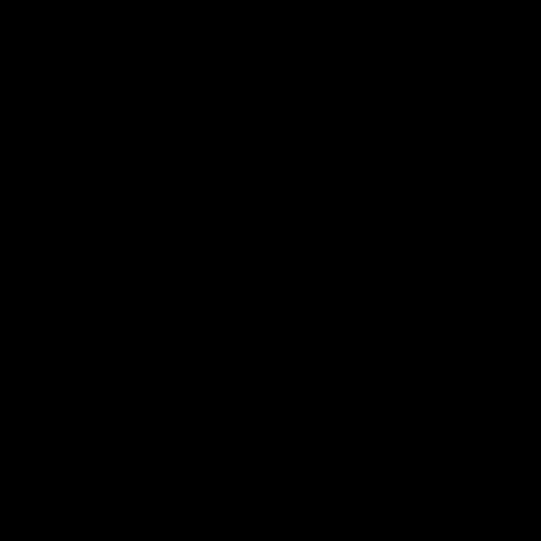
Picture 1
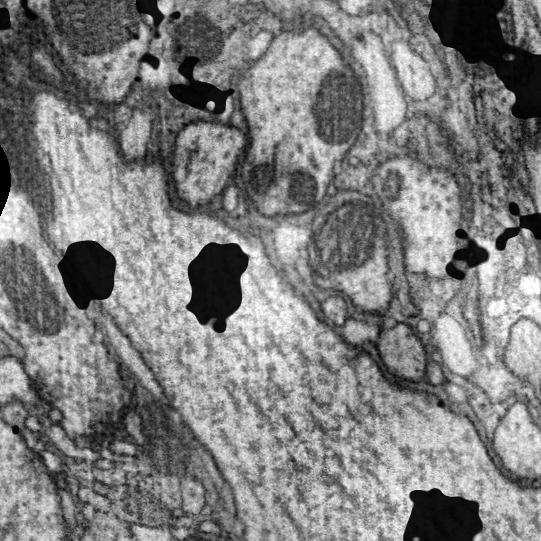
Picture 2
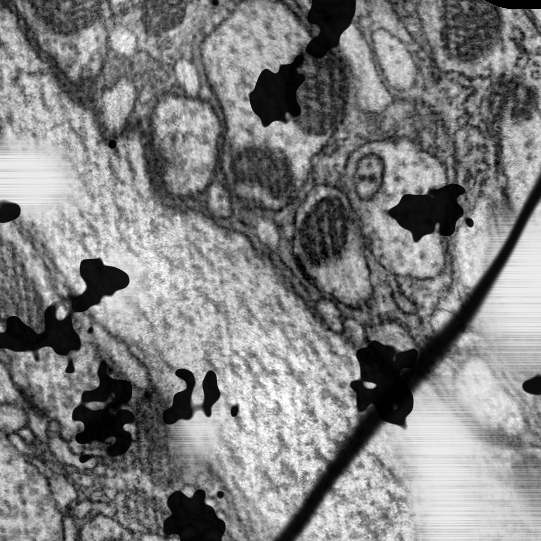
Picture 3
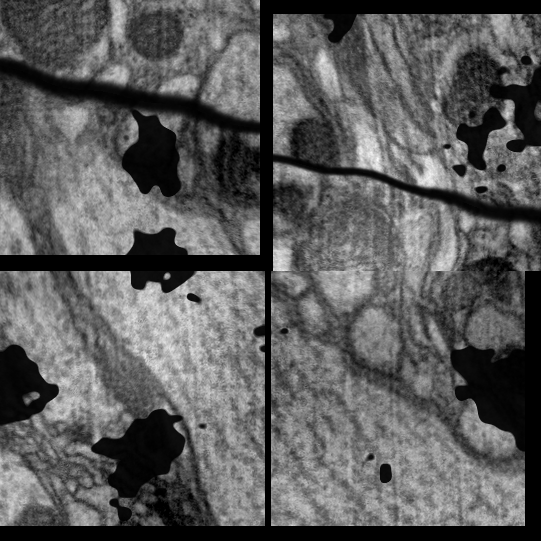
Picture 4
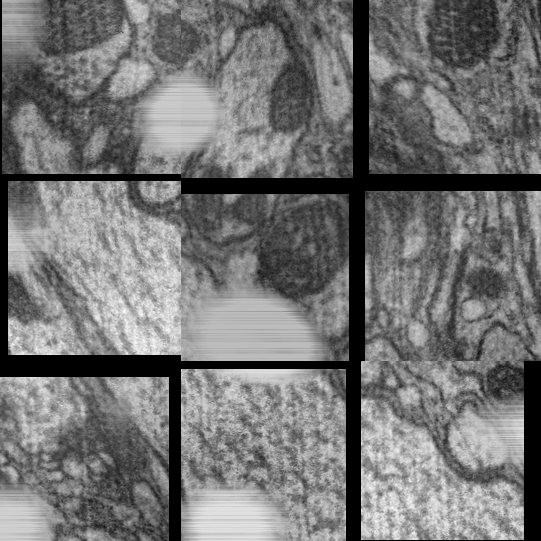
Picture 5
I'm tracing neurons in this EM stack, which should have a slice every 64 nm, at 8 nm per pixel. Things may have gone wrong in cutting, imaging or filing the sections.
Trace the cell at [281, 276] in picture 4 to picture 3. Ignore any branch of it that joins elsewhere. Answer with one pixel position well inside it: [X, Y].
[328, 311]

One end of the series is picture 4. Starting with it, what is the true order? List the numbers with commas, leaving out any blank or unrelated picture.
4, 5, 2, 3

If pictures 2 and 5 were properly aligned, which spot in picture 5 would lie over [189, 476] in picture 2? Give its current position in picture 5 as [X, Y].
[145, 489]

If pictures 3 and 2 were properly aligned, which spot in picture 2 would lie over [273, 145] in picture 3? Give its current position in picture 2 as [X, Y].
[298, 150]

